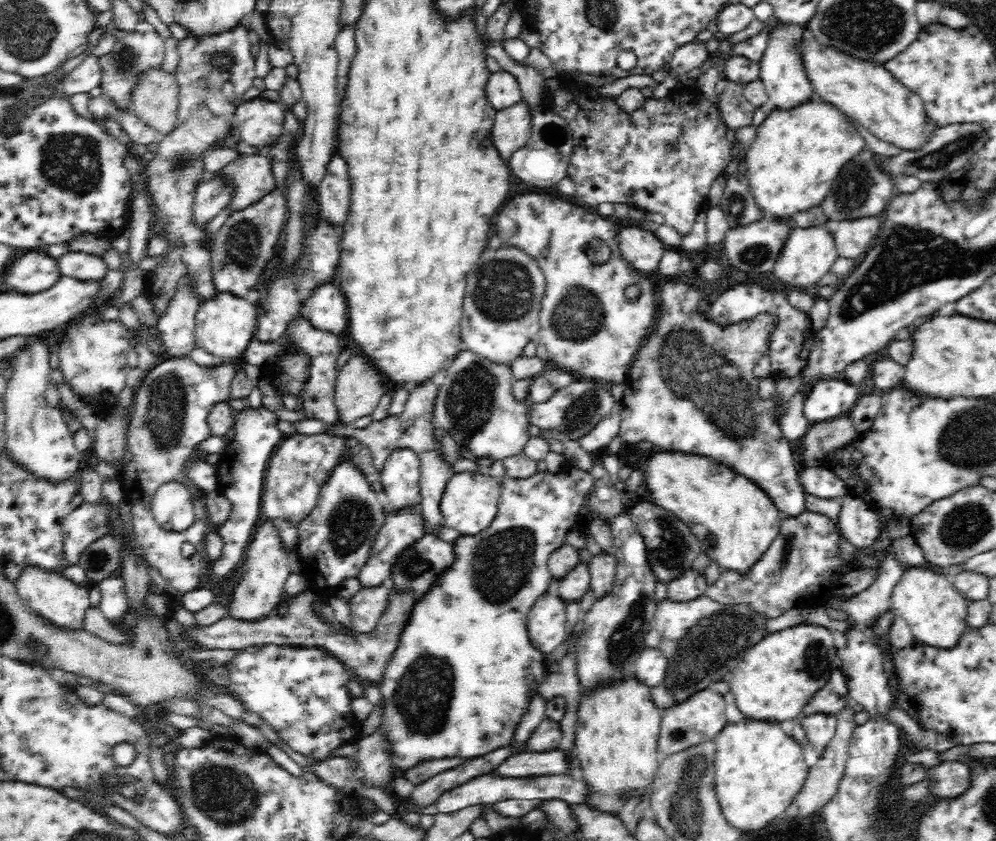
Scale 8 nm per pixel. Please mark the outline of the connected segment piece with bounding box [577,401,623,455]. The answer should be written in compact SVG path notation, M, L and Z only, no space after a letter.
M617 401L614 404L614 408L610 410L610 414L602 418L588 434L579 438L577 440L578 444L586 452L599 455L612 442L612 438L616 438L619 435L622 411L623 407Z

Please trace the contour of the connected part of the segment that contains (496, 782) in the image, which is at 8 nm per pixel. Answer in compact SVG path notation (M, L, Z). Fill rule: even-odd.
M490 773L473 778L462 784L462 786L446 790L442 792L429 810L432 812L446 813L454 812L454 810L464 809L470 804L494 804L510 799L556 799L564 800L572 806L583 804L585 797L586 786L582 781L572 779L566 774L550 774L539 777L500 777L498 775L490 775Z

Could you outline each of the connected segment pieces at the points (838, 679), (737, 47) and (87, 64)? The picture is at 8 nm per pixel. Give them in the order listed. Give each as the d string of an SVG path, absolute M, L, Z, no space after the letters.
M839 665L831 673L829 681L814 695L814 698L809 702L809 706L806 706L803 716L824 713L836 717L852 701L847 682L847 676Z
M774 15L770 16L764 23L764 27L760 33L756 34L753 38L748 38L740 44L730 44L726 42L725 38L720 38L720 48L715 52L710 52L708 56L744 56L752 62L760 62L762 60L762 55L768 47L769 34L772 30L780 24L777 17Z
M93 54L88 55L85 60L66 75L62 80L62 91L67 95L76 93L88 93L92 88L101 86L102 68L100 62Z

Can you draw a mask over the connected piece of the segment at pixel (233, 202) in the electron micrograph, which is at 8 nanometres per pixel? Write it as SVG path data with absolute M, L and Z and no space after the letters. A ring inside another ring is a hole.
M264 152L260 154L238 154L224 168L214 172L214 178L222 179L230 187L230 200L222 210L228 208L240 210L266 196L274 188L274 175L270 159Z

